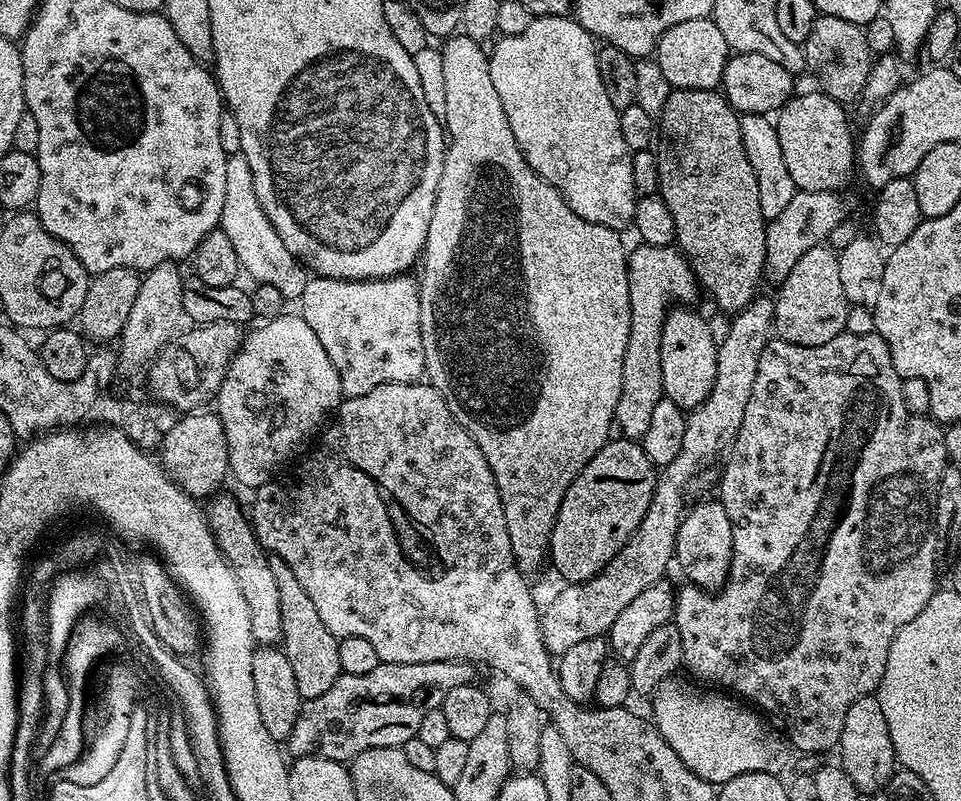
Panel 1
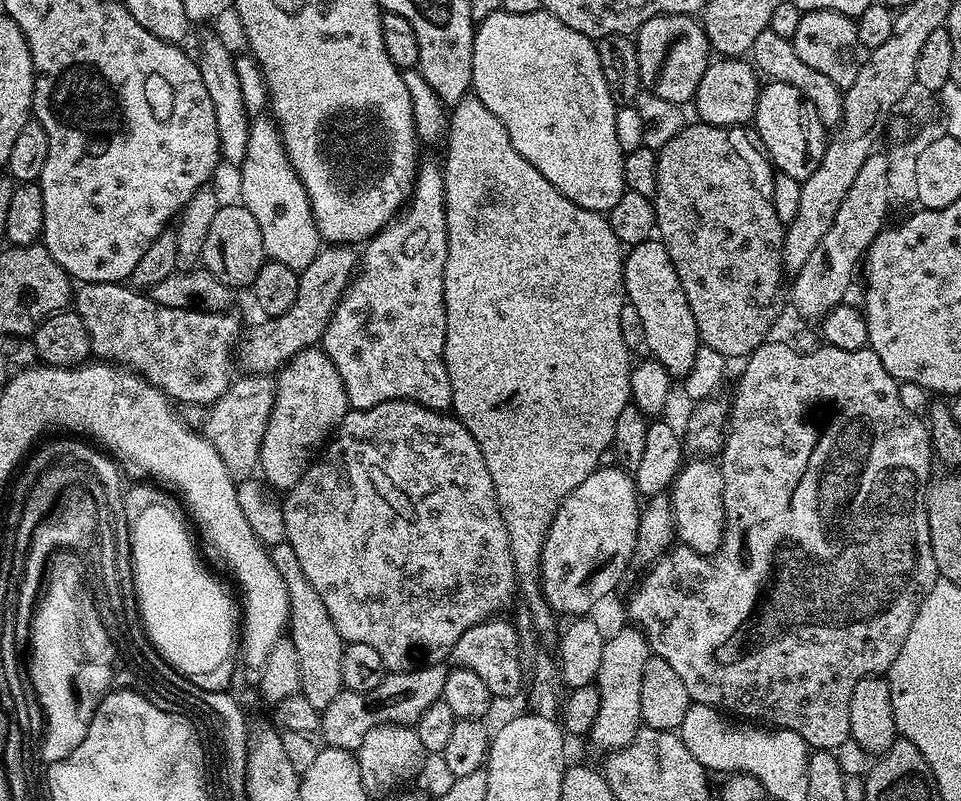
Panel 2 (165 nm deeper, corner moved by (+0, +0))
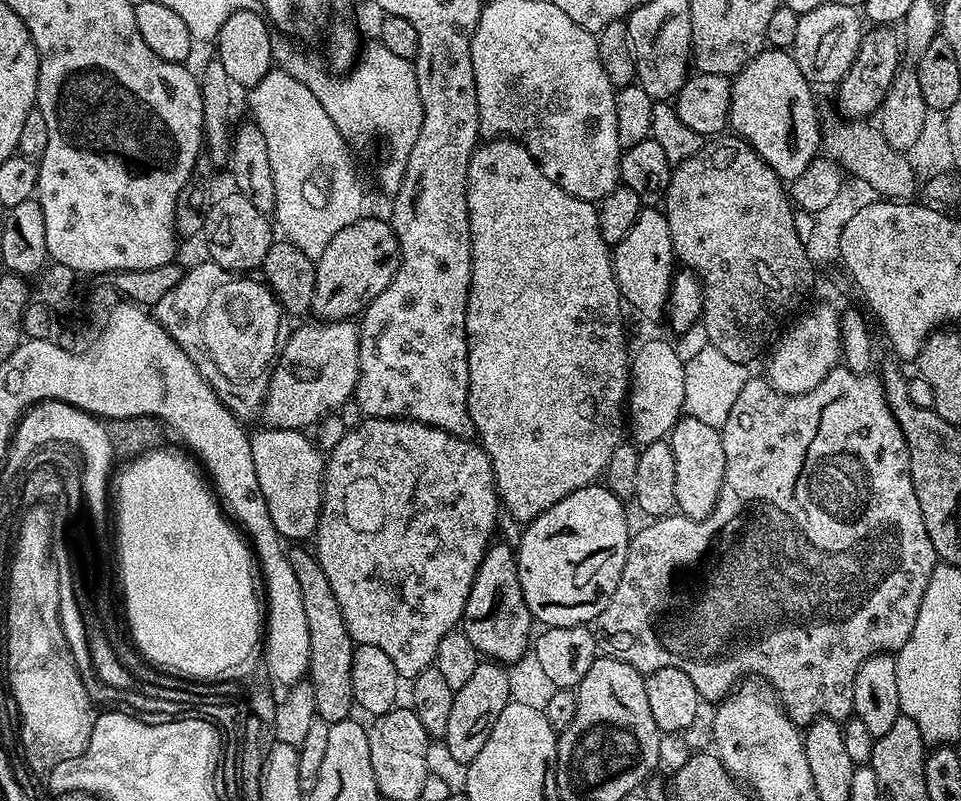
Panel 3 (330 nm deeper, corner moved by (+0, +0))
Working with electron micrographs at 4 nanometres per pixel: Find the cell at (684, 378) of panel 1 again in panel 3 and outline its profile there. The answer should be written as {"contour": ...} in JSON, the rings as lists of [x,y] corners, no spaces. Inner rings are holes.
{"contour":[[[644,206],[640,217],[630,226],[630,234],[622,242],[614,245],[612,269],[616,275],[616,285],[625,305],[633,304],[648,320],[663,321],[668,306],[668,295],[672,289],[674,257],[670,226],[663,211],[656,206]]]}

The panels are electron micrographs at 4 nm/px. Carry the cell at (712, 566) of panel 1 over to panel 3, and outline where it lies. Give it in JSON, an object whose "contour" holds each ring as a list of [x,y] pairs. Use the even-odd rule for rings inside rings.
{"contour":[[[685,415],[671,431],[670,443],[674,454],[674,494],[679,515],[705,520],[718,502],[726,474],[726,454],[722,450],[720,429]]]}

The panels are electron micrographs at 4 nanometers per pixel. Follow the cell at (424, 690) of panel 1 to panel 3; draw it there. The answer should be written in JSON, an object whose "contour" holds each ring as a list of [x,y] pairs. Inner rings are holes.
{"contour":[[[493,542],[482,558],[482,566],[478,566],[476,581],[464,607],[462,630],[481,657],[501,666],[513,666],[529,651],[534,636],[532,628],[534,621],[522,594],[513,545]]]}

